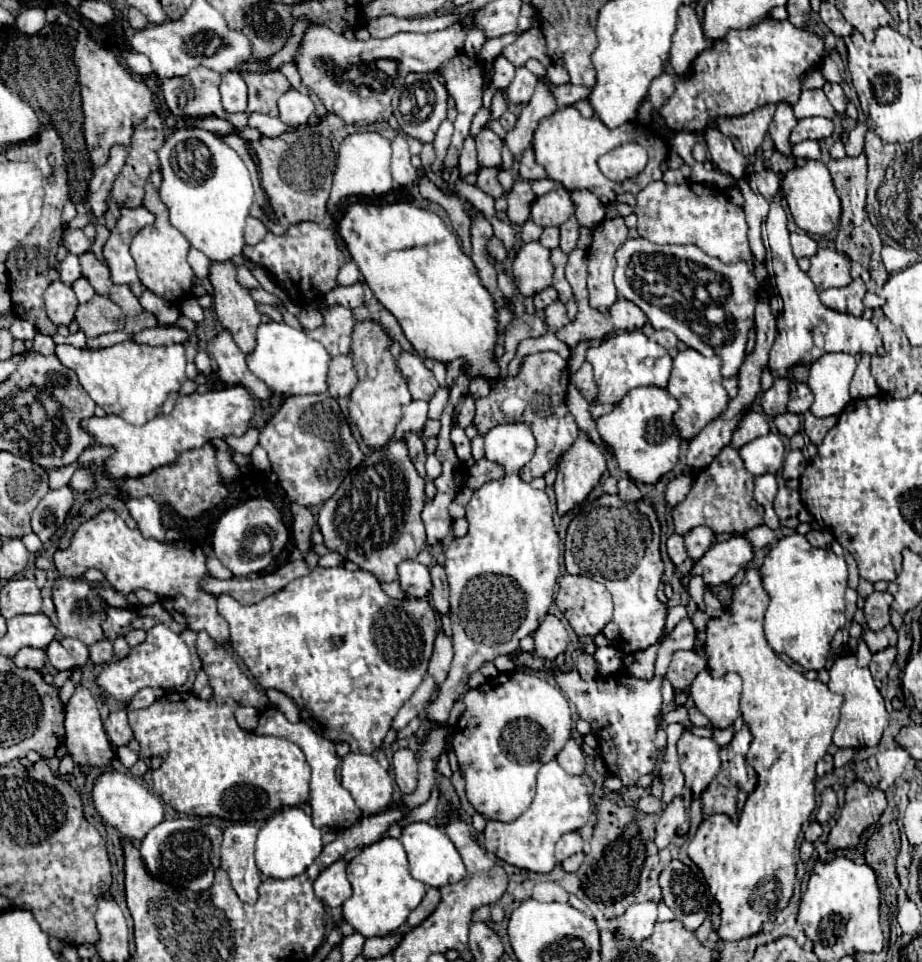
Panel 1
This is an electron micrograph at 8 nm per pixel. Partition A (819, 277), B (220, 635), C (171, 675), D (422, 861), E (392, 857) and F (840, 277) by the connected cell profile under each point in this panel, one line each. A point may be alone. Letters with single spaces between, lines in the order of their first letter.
A F
B
C
D
E

